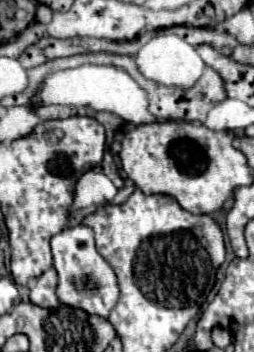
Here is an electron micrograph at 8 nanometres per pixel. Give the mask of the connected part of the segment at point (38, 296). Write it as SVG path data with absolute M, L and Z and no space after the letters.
M50 267L42 277L38 277L30 287L30 301L40 307L54 309L60 305L56 297L56 285L58 285L58 273L54 267Z

